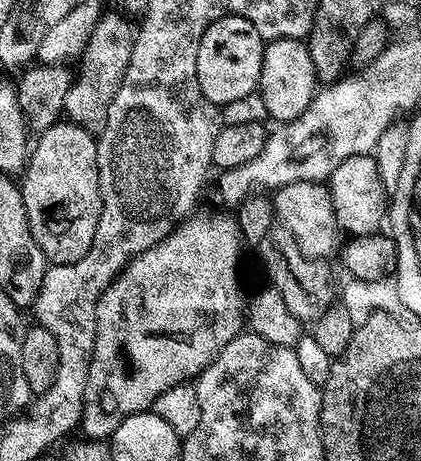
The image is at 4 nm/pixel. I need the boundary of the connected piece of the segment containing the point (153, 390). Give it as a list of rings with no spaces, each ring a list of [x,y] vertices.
[[[217,215],[214,219],[193,219],[190,218],[188,221],[182,222],[172,233],[170,233],[167,238],[163,241],[159,241],[151,249],[147,249],[143,253],[139,253],[134,257],[134,259],[129,260],[129,264],[126,265],[124,270],[121,271],[120,275],[114,279],[113,284],[101,294],[99,301],[97,302],[97,333],[95,335],[95,349],[93,350],[93,356],[91,357],[91,373],[87,373],[87,389],[85,390],[85,408],[81,414],[81,425],[79,428],[80,434],[87,439],[104,439],[108,440],[112,436],[115,429],[119,429],[119,425],[126,419],[129,415],[138,415],[140,411],[148,411],[152,408],[155,397],[159,397],[159,393],[167,393],[167,389],[171,389],[175,385],[184,383],[186,381],[196,380],[197,376],[205,370],[205,366],[214,359],[223,347],[226,347],[235,336],[242,334],[243,331],[243,312],[247,307],[247,299],[243,294],[241,296],[241,291],[237,288],[237,258],[240,257],[241,251],[243,252],[243,240],[241,237],[241,232],[237,229],[236,218],[229,217],[229,219],[224,219],[223,216]]]

